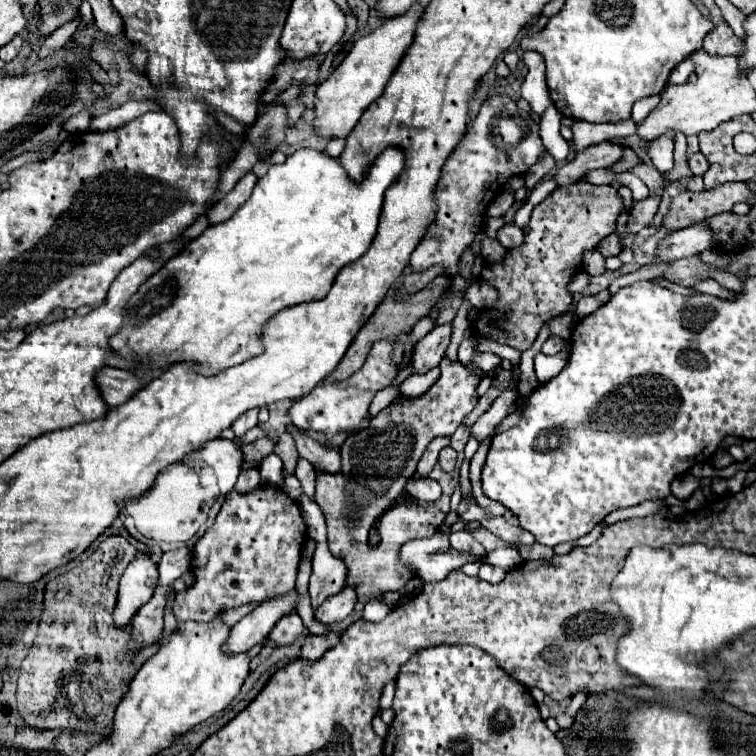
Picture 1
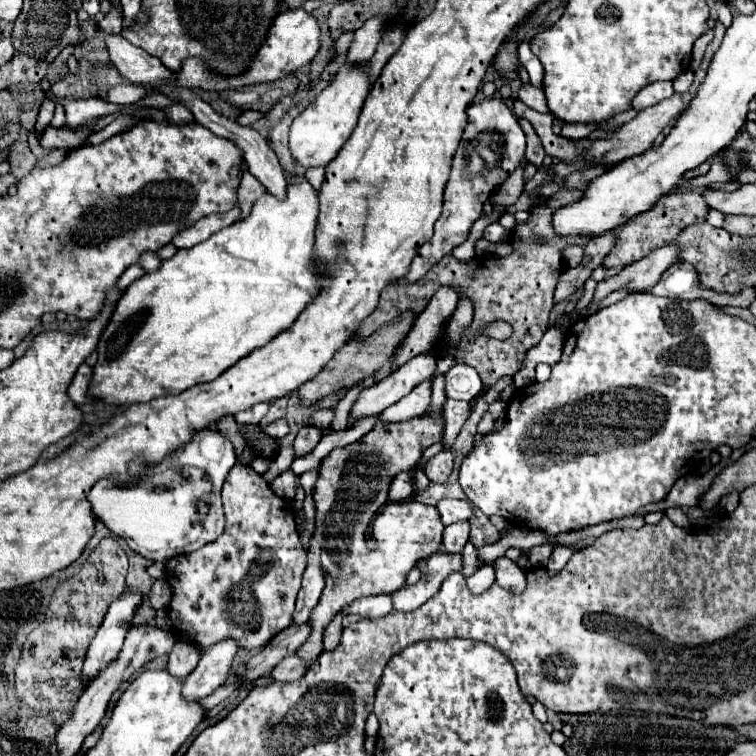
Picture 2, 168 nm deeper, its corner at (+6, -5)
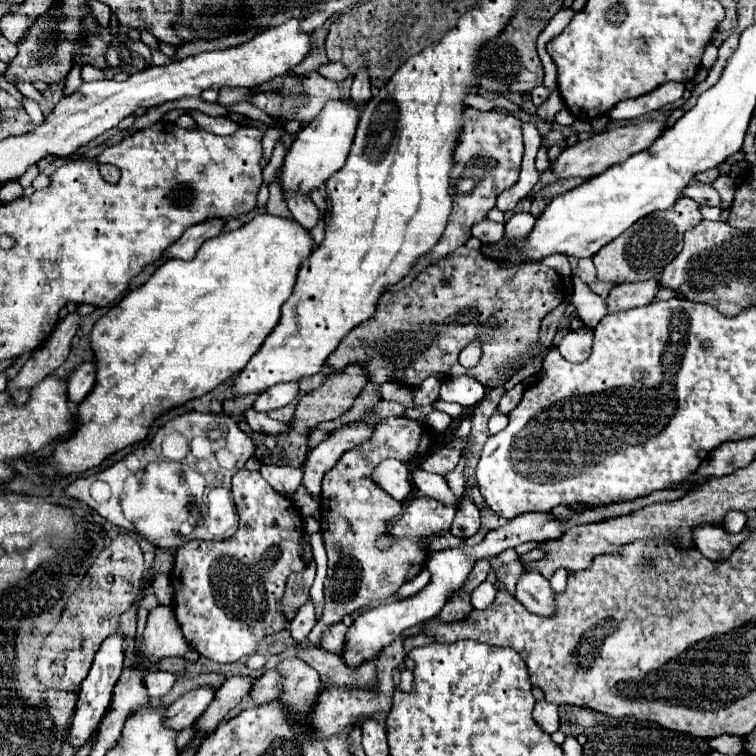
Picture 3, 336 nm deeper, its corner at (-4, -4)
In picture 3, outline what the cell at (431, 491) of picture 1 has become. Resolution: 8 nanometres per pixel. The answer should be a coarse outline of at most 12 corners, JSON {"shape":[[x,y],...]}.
{"shape":[[382,460],[372,482],[396,500],[412,490],[408,468]]}

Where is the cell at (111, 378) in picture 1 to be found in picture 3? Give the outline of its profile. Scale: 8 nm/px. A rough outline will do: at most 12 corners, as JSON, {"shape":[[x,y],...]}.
{"shape":[[80,364],[68,376],[68,400],[82,402],[94,388],[96,370]]}

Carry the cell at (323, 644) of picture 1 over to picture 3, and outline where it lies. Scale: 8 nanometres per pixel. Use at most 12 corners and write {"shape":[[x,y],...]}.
{"shape":[[276,670],[254,680],[254,706],[274,702],[282,690]]}

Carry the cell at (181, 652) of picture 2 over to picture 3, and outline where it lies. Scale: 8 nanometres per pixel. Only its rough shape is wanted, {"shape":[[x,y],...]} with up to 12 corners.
{"shape":[[153,672],[144,679],[148,696],[156,702],[171,690],[174,674]]}

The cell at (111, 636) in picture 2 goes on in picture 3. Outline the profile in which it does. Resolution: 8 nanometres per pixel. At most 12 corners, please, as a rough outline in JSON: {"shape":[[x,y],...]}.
{"shape":[[122,636],[96,652],[80,684],[68,740],[84,746],[124,668]]}

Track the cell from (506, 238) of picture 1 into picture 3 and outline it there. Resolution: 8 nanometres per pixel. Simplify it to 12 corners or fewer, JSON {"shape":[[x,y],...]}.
{"shape":[[492,220],[474,224],[472,236],[482,244],[496,244],[504,224]]}

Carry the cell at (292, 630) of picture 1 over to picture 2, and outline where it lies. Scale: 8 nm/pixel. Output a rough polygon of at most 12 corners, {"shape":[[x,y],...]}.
{"shape":[[248,465],[224,533],[172,557],[172,629],[260,649],[306,569],[294,507]]}

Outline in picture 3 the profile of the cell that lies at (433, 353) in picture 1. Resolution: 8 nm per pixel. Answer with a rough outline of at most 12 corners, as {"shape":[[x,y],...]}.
{"shape":[[350,424],[332,432],[304,462],[302,486],[320,496],[320,484],[336,460],[368,440],[374,428]]}

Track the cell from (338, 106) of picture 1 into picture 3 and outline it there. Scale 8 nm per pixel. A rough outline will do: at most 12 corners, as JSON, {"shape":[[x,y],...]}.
{"shape":[[330,100],[294,138],[284,194],[310,194],[346,164],[360,108]]}

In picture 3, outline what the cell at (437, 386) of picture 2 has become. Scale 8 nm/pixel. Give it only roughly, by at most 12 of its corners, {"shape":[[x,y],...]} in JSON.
{"shape":[[434,410],[426,422],[437,433],[444,433],[452,418],[445,412]]}

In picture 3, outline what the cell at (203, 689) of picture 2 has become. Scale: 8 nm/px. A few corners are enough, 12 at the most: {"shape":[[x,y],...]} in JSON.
{"shape":[[210,686],[180,696],[164,712],[168,728],[190,728],[212,700]]}

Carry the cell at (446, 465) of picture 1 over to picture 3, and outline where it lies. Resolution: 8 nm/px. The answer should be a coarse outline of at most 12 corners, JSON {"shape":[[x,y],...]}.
{"shape":[[438,448],[420,468],[444,476],[456,468],[462,452]]}

